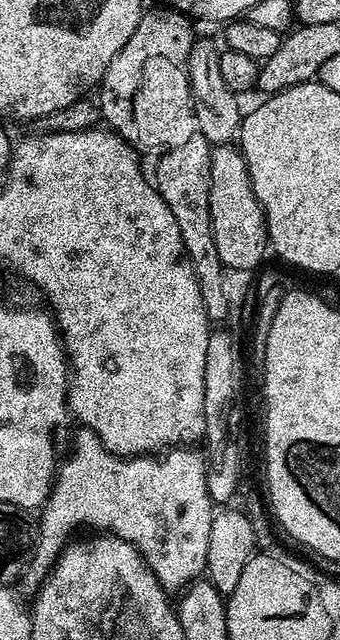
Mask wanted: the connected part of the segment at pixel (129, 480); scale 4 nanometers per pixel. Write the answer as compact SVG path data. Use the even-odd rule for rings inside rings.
M78 429L70 456L63 463L61 460L50 496L40 508L42 520L38 523L38 535L36 531L36 546L24 575L27 585L34 589L41 584L77 527L95 527L95 532L109 533L128 541L142 554L158 584L167 593L181 592L195 579L203 578L208 557L208 529L212 529L216 507L208 493L207 460L201 450L194 450L198 449L170 449L161 457L123 457L112 454L96 433Z

